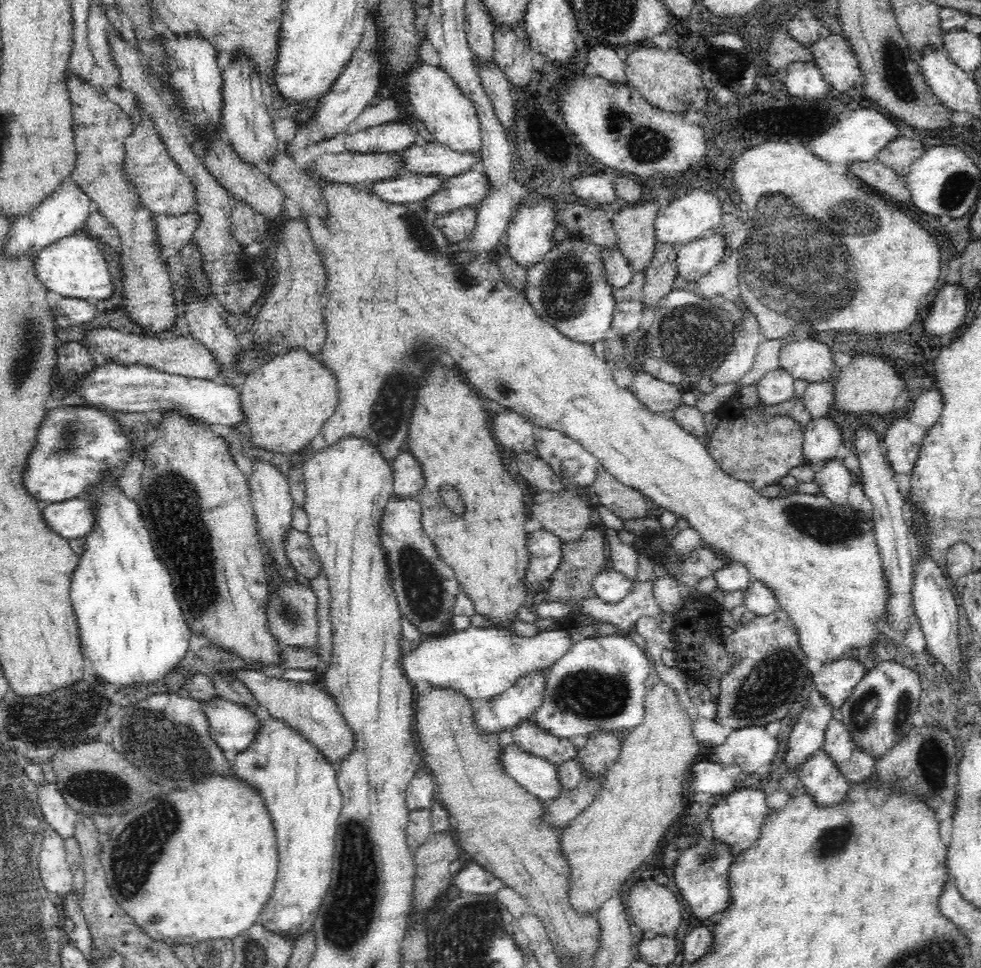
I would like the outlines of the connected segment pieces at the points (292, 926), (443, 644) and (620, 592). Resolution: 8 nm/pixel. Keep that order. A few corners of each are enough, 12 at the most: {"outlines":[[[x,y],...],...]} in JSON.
{"outlines":[[[272,715],[232,775],[263,793],[279,868],[258,922],[313,930],[344,798],[338,766]],[[470,626],[401,652],[409,682],[492,698],[573,643]],[[602,569],[592,579],[596,597],[615,603],[632,582],[616,569]]]}

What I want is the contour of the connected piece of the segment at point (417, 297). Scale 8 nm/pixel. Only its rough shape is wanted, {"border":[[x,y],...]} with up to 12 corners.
{"border":[[317,179],[339,403],[392,462],[430,364],[560,429],[776,594],[882,642],[872,514],[766,497],[422,201]]}

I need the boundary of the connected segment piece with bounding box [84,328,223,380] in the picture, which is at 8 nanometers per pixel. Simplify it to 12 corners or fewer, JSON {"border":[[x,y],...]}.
{"border":[[108,328],[84,345],[106,360],[208,380],[216,353],[191,335],[156,339]]}

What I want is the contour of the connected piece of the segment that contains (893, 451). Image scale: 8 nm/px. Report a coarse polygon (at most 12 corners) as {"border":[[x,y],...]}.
{"border":[[910,412],[888,423],[883,441],[896,474],[911,474],[928,430]]}

